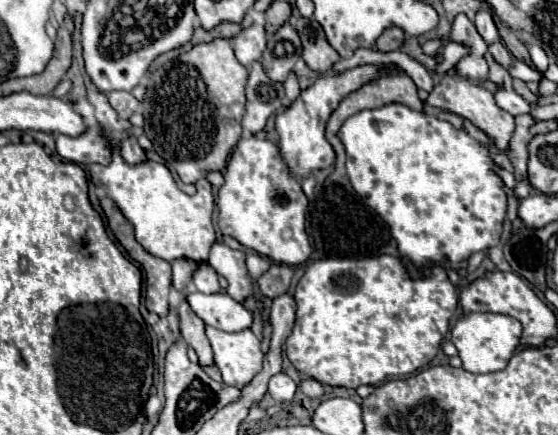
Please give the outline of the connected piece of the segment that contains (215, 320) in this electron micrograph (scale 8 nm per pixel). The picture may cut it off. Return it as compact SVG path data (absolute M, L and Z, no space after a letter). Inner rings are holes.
M192 291L186 295L192 311L204 319L206 325L212 325L216 329L228 331L228 333L238 333L242 329L250 329L254 315L248 311L242 303L234 301L228 293L198 293Z

